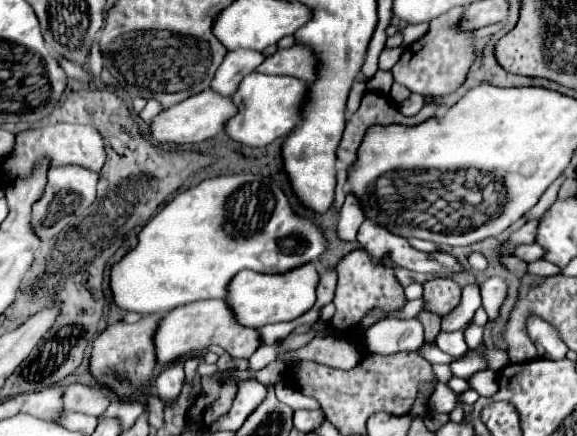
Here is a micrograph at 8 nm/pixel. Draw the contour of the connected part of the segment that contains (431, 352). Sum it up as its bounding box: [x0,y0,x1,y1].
[421,346,463,364]

